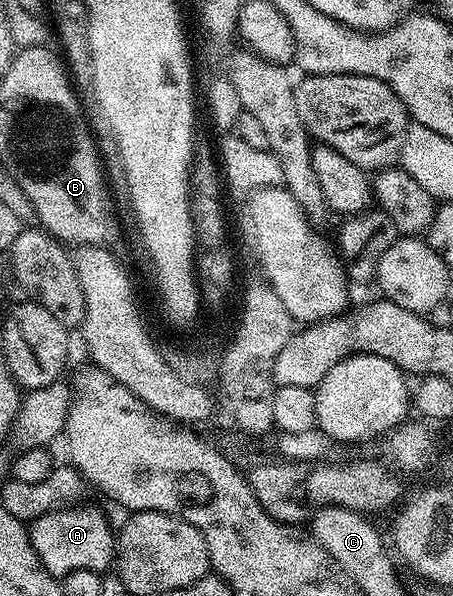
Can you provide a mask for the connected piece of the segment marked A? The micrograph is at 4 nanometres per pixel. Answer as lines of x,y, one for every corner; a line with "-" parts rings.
83,504
74,508
51,510
30,523
31,543
41,564
54,578
62,580
69,572
78,570
106,571
106,566
116,561
117,534
99,510
86,510

